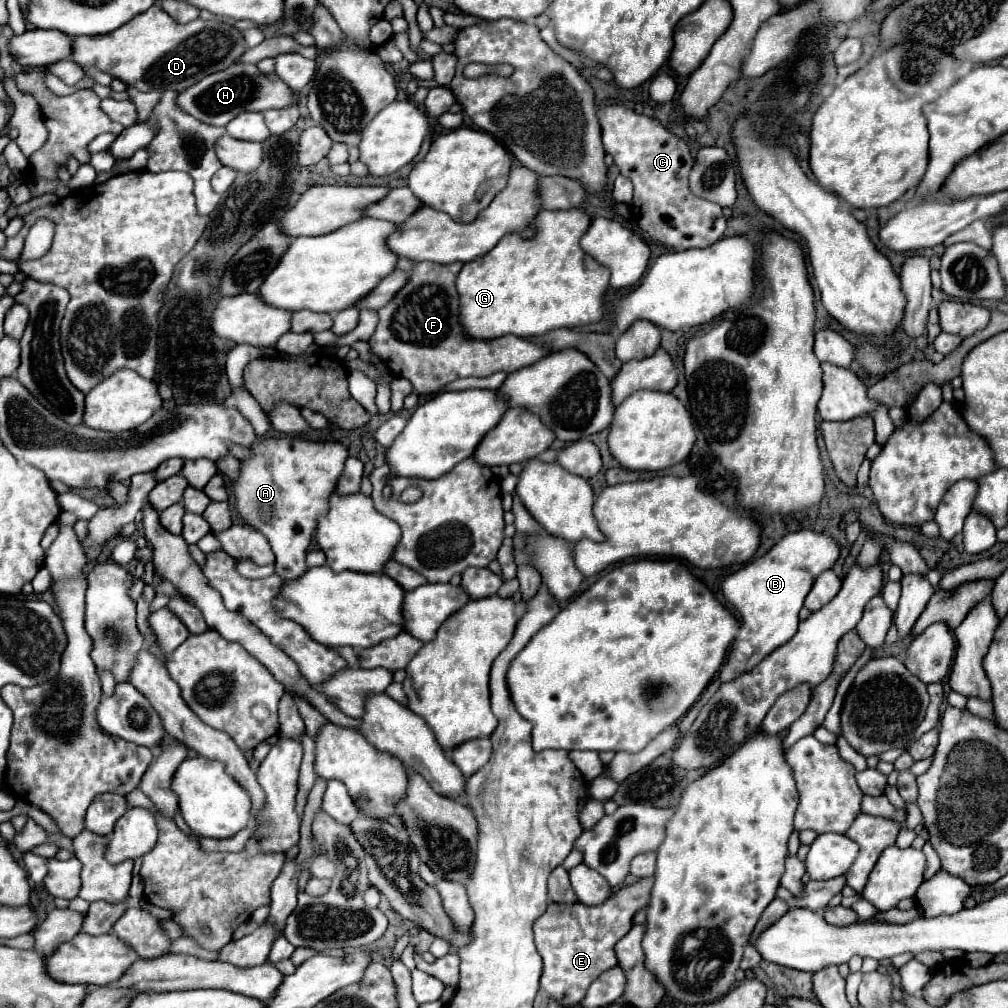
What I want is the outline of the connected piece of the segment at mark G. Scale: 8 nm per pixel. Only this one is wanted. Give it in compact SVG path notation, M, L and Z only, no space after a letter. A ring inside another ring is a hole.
M542 210L538 218L534 220L536 236L530 240L522 240L522 236L504 236L496 248L492 248L486 256L472 260L462 266L458 278L456 278L456 290L460 296L460 312L458 320L462 324L462 330L468 338L474 340L490 340L500 338L506 334L514 336L542 336L548 330L556 328L576 328L584 324L600 322L604 316L604 294L608 290L608 278L606 270L592 262L588 254L582 254L582 248L578 246L582 234L590 226L588 214L578 210L560 210L550 212Z

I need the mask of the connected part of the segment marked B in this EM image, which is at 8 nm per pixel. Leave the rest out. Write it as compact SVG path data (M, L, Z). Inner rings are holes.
M798 530L786 534L768 554L748 562L738 572L726 576L722 582L722 594L726 602L740 614L742 626L730 648L730 654L720 670L720 680L728 682L742 672L752 670L772 650L788 642L798 630L798 612L804 606L804 598L820 572L834 566L840 548L834 538L812 530Z

